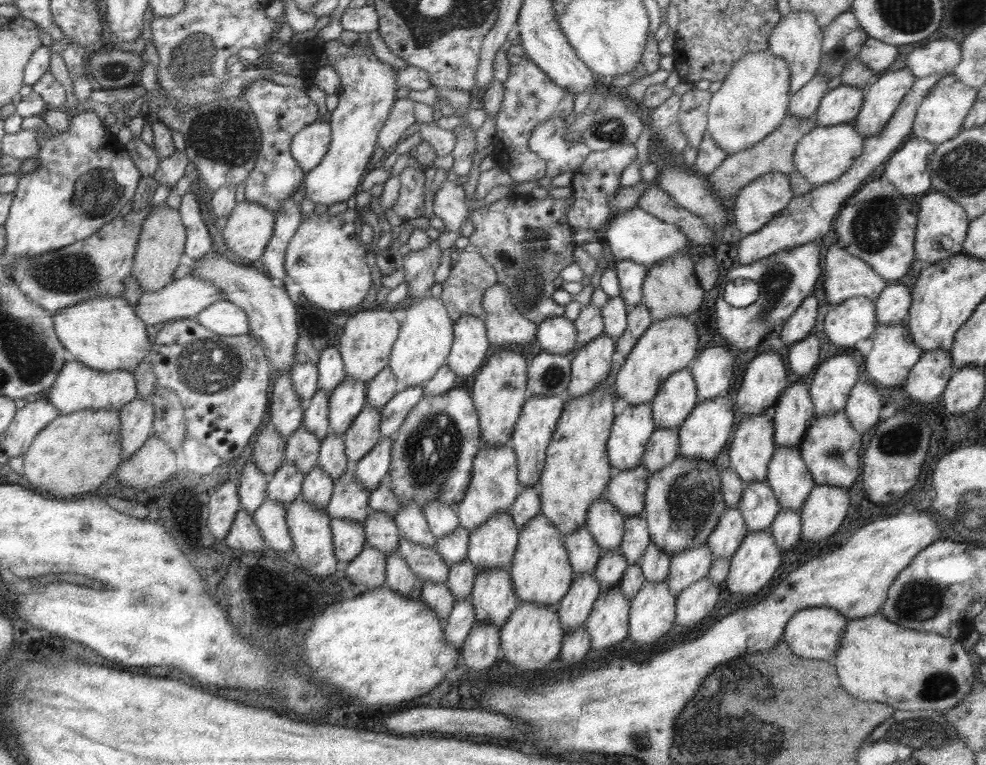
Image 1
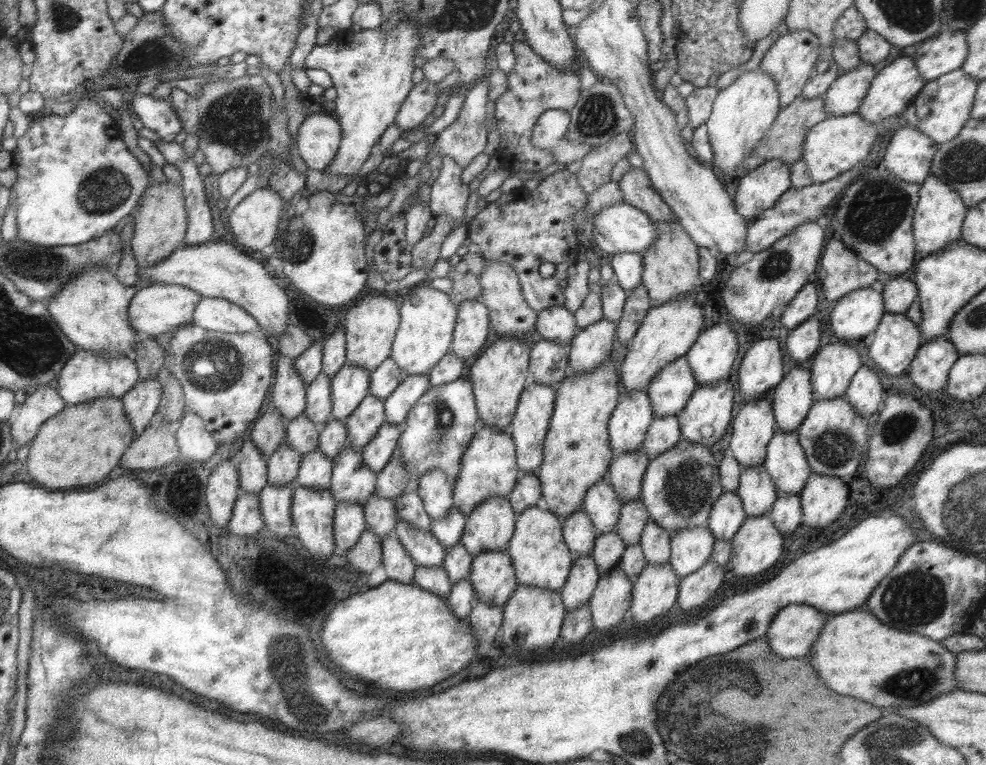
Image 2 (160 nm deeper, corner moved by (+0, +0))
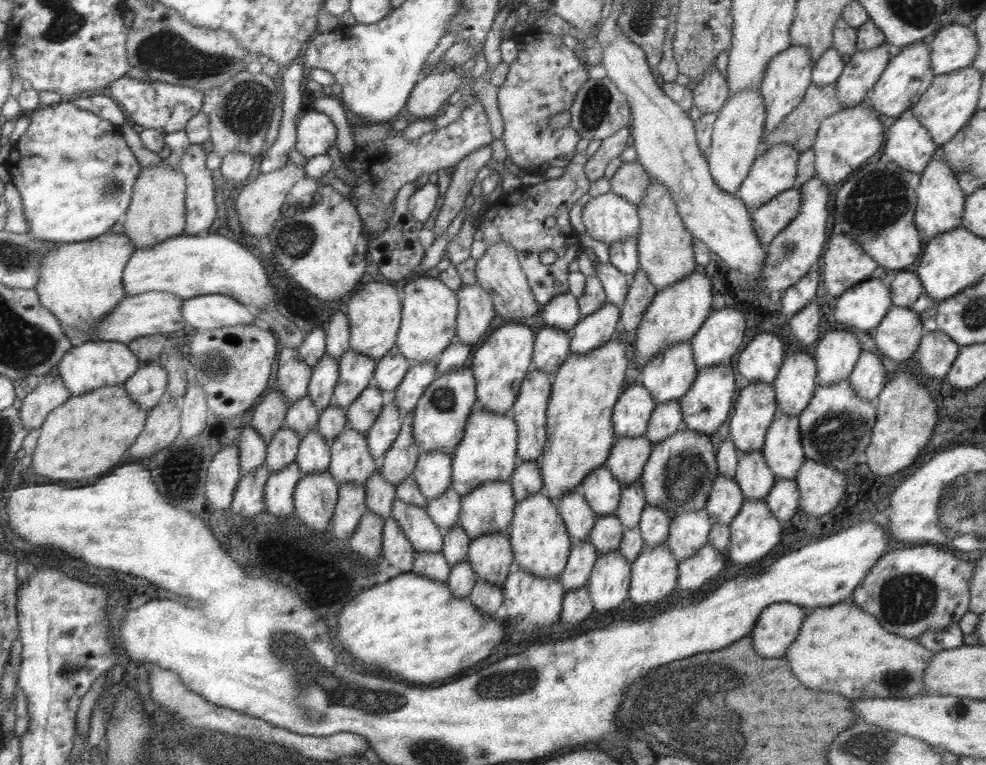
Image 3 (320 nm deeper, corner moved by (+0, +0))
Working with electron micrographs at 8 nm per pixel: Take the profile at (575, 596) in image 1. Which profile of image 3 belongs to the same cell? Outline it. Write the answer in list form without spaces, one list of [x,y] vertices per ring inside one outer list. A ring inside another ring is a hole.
[[[588,538],[573,542],[568,555],[566,566],[558,576],[565,592],[578,589],[586,584],[593,564],[598,558],[596,548]]]

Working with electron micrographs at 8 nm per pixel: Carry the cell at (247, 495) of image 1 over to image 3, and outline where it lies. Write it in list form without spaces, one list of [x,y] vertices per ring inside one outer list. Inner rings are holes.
[[[250,424],[241,429],[236,445],[241,472],[250,473],[264,465],[266,442]]]

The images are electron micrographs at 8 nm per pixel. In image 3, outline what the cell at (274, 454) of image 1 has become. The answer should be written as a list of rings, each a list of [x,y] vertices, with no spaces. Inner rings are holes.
[[[274,388],[253,408],[249,424],[262,436],[266,444],[271,440],[273,433],[284,426],[288,405],[282,392]]]

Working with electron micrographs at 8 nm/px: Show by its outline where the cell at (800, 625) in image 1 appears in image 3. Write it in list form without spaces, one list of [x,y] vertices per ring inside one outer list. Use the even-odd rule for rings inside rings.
[[[773,603],[761,610],[751,630],[751,646],[763,658],[784,656],[785,649],[799,634],[808,609],[795,604]]]

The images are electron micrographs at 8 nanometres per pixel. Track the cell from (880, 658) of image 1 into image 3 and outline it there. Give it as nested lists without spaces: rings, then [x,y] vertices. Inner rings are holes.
[[[847,600],[808,610],[799,634],[785,649],[783,658],[790,673],[811,690],[866,699],[925,694],[922,676],[932,654],[913,638],[902,638],[885,631],[874,616]]]

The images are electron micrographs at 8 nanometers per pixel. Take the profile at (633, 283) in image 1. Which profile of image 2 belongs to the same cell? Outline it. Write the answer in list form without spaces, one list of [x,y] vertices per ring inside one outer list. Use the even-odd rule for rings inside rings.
[[[631,251],[613,253],[608,259],[621,290],[627,293],[640,283],[643,270],[641,254]]]

